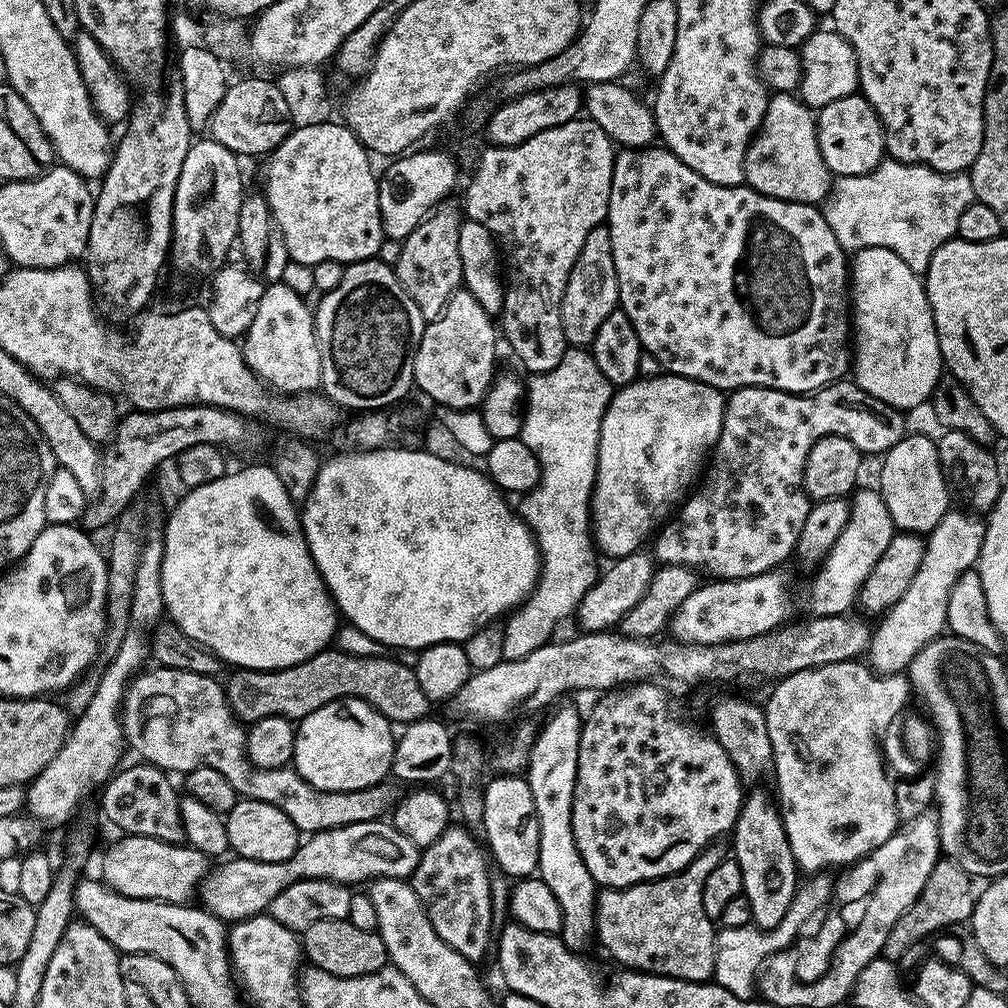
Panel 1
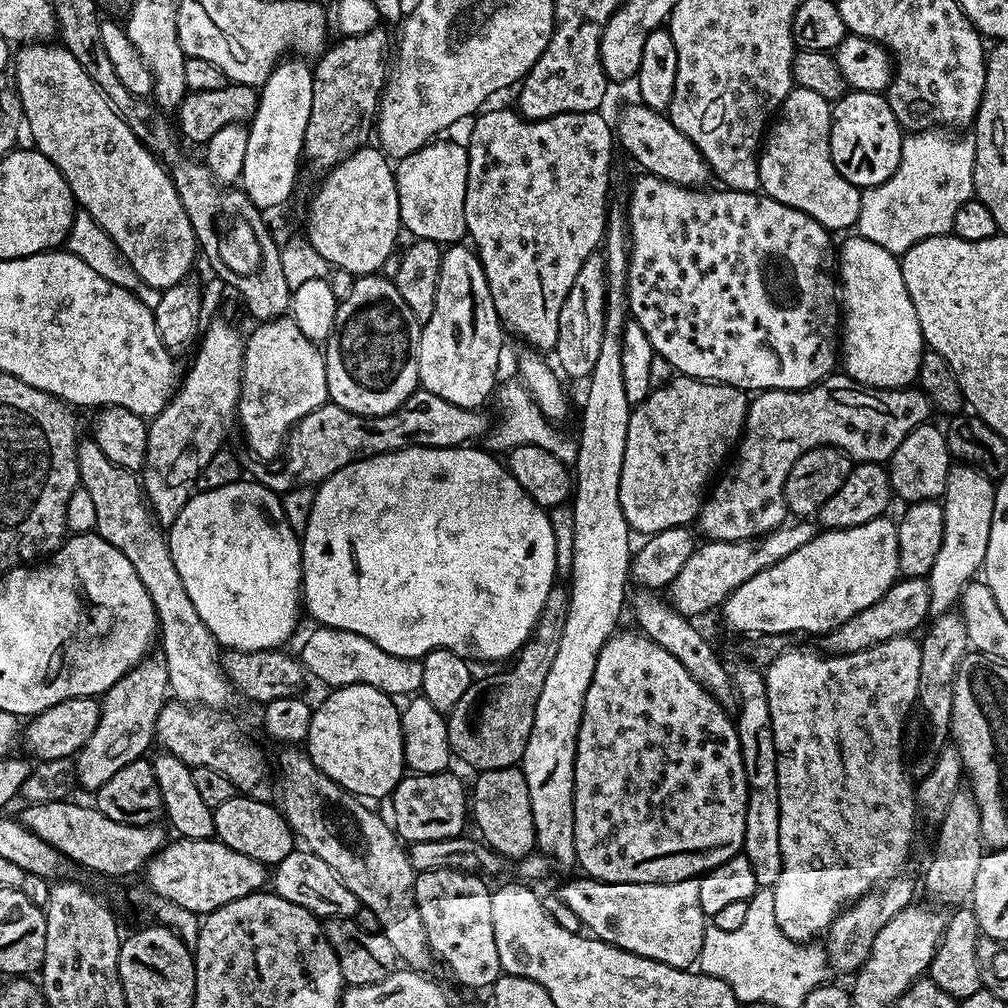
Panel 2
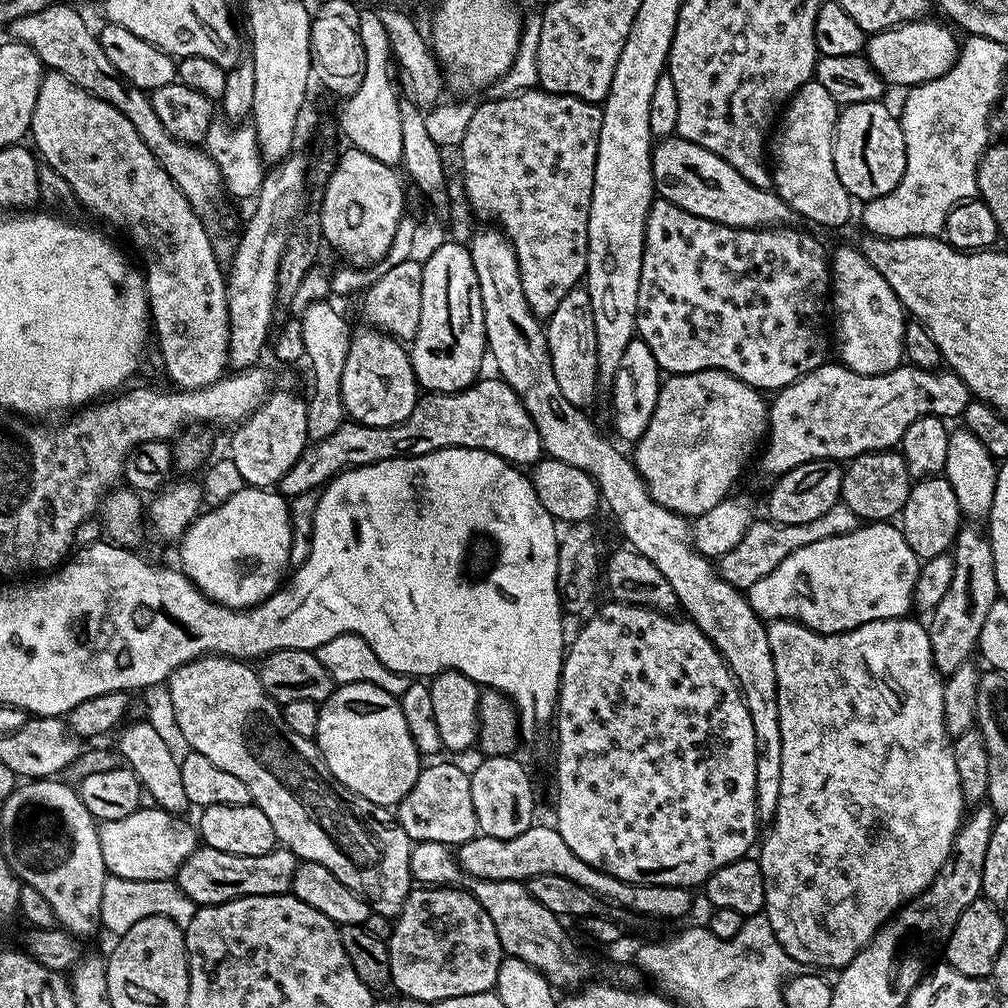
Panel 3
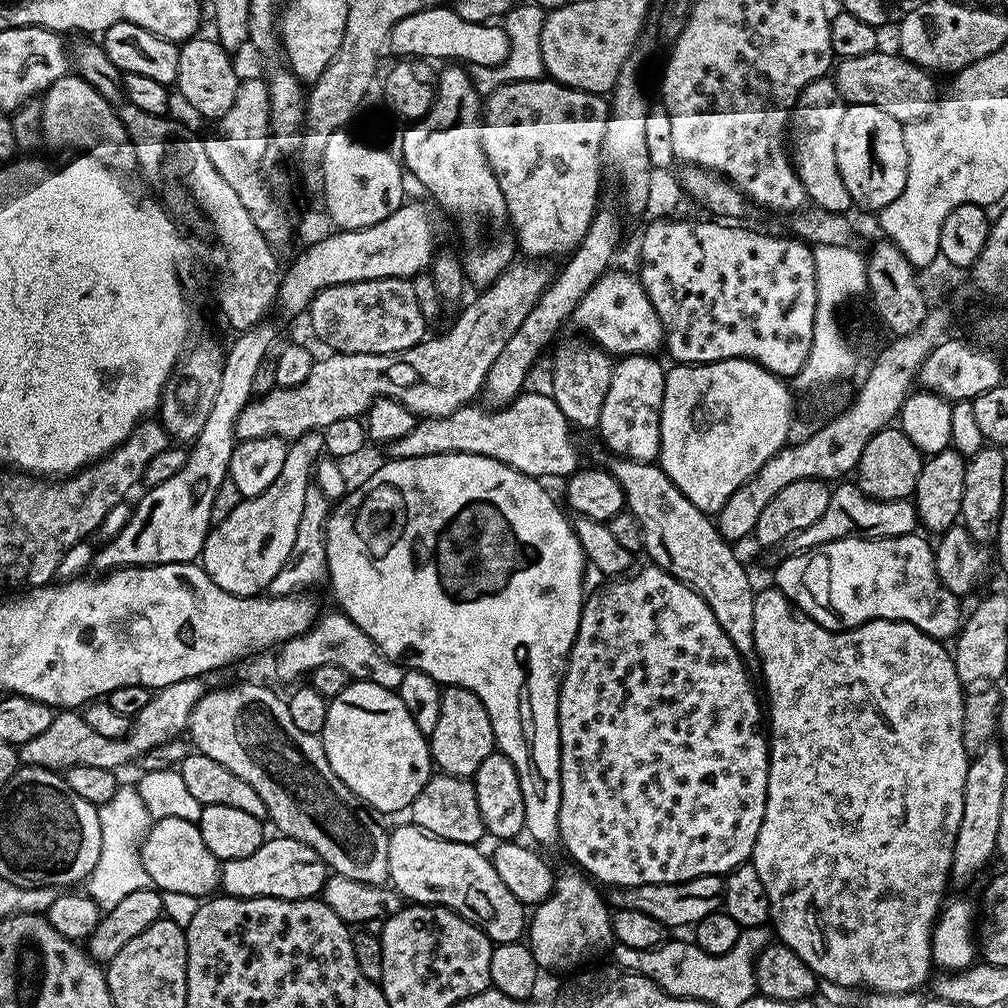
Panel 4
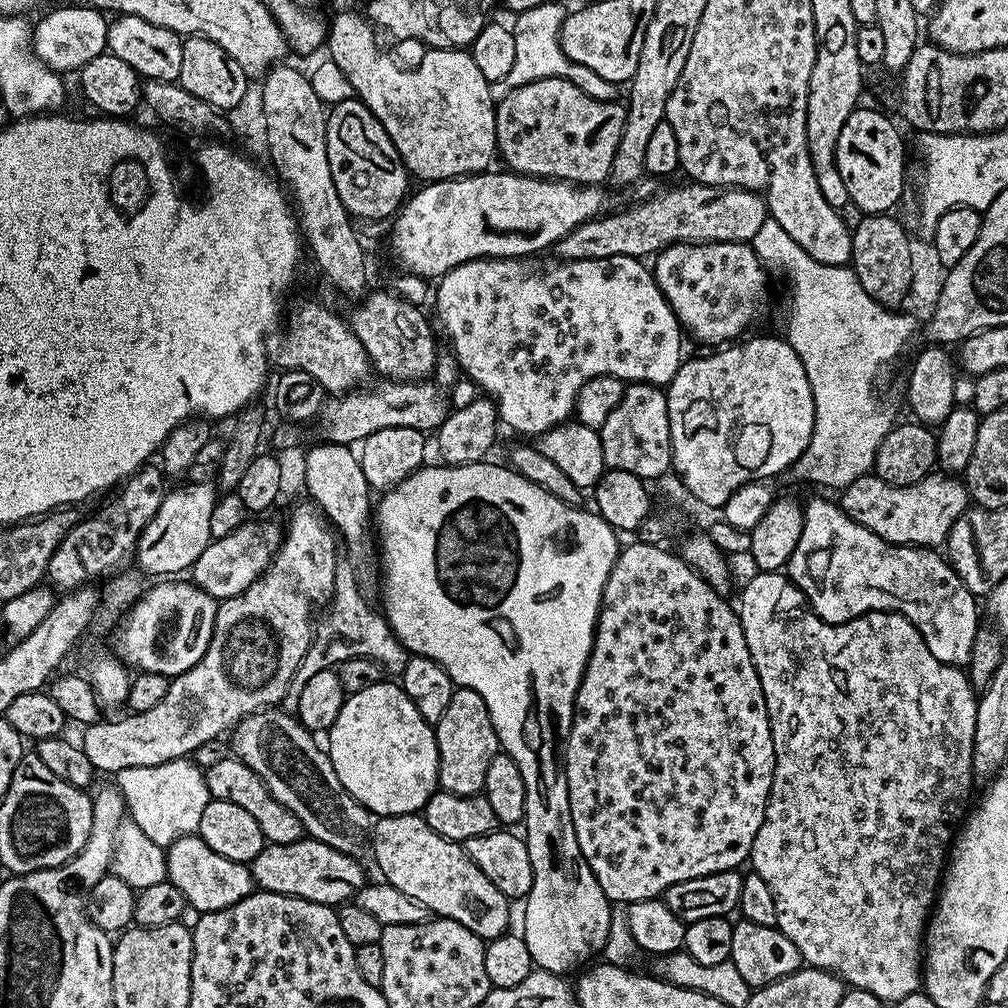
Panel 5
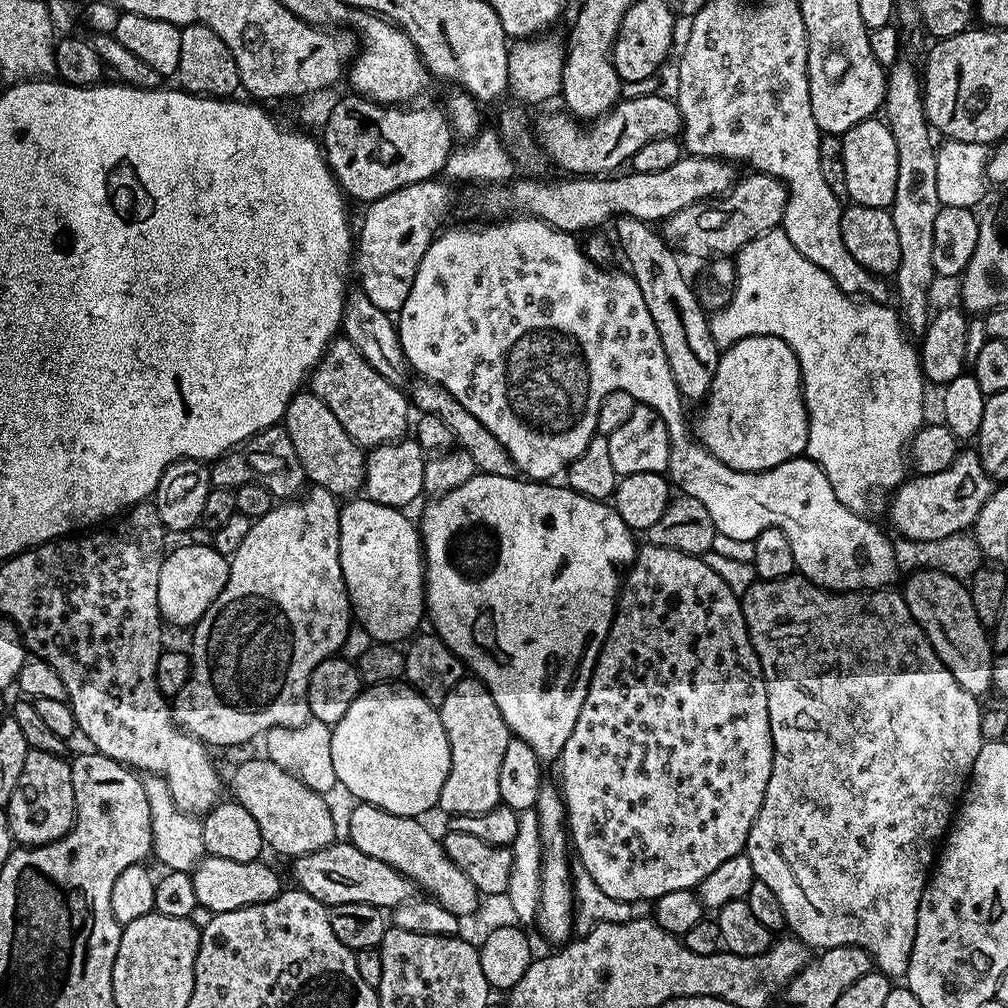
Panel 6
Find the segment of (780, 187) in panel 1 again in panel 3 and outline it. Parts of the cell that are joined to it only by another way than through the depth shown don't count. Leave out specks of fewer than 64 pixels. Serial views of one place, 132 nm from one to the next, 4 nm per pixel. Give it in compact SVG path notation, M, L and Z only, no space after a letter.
M813 78L792 95L783 109L770 148L774 191L792 207L797 217L805 216L824 228L842 227L851 218L854 205L854 197L846 190L846 186L842 186L834 166L837 115L838 106L834 98L830 98L829 92Z

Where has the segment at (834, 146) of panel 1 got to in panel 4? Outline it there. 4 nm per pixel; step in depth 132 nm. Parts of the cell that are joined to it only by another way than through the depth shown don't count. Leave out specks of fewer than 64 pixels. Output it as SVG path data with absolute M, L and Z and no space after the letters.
M847 105L842 114L842 126L838 130L838 170L857 209L865 208L866 211L876 214L880 209L890 206L890 202L894 202L894 198L898 198L898 194L902 194L906 186L908 155L904 141L904 124L890 118L886 110L878 110L878 106Z

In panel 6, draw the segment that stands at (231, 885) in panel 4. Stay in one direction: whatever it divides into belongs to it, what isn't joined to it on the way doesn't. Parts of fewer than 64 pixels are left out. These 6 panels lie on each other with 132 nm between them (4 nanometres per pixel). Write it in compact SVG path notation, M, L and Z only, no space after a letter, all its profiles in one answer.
M333 842L322 850L302 854L291 861L292 876L296 879L295 887L301 892L310 894L325 906L340 903L368 903L383 910L397 908L402 902L413 899L414 885L401 872L362 854L351 842Z

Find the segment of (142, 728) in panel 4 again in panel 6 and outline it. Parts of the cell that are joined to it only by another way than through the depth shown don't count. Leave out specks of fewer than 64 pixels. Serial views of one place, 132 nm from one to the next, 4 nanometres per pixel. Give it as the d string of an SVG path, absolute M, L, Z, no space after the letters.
M312 486L299 498L277 503L263 518L253 523L250 534L246 534L242 546L238 546L236 555L231 557L228 566L228 581L222 590L222 594L218 594L218 598L214 598L214 602L206 610L204 617L194 626L196 637L192 640L192 648L190 647L192 673L186 682L186 686L182 686L182 690L170 704L172 721L183 732L198 738L213 749L232 748L235 744L244 744L247 740L254 739L255 736L257 738L263 737L267 730L272 727L296 728L309 723L308 683L310 682L310 674L314 674L314 666L318 666L318 662L337 655L343 649L349 631L354 624L353 606L348 598L339 557L340 510L341 505L338 503L337 497L330 494L330 490Z

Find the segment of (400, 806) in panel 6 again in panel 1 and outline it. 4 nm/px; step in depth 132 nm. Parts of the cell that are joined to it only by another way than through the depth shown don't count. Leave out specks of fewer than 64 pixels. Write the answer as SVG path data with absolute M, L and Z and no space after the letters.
M343 697L299 720L292 764L318 790L366 790L389 779L397 742L392 730L394 724L374 706L358 697Z

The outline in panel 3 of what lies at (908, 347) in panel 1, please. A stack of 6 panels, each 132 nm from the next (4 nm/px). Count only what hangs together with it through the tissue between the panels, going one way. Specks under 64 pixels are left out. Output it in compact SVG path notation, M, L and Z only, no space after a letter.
M840 248L830 256L830 296L840 327L839 363L860 376L881 376L901 367L904 355L904 305L890 290L890 282L856 248Z

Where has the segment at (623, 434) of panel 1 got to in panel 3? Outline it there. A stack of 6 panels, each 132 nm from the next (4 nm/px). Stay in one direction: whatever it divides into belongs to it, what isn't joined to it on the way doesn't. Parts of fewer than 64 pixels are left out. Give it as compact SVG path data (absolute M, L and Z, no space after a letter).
M702 370L672 374L660 385L658 406L650 414L650 426L640 440L635 441L634 463L650 490L652 500L666 510L677 512L685 518L706 514L718 506L733 491L744 463L752 456L752 447L765 439L768 431L769 405L761 393L746 382L722 370Z

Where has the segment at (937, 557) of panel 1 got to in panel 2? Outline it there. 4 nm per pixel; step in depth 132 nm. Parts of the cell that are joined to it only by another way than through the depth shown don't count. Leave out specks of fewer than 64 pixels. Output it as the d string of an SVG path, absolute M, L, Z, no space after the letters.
M956 462L949 468L946 490L942 497L942 547L926 577L932 599L930 613L949 611L959 601L964 587L983 569L986 546L990 546L990 522L994 522L994 498L997 491L994 481L974 466Z

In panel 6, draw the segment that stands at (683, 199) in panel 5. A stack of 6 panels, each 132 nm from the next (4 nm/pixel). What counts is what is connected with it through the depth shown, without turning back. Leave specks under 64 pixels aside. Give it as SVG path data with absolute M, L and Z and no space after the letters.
M764 172L747 175L741 175L723 196L699 200L694 206L686 206L686 210L678 210L678 214L663 220L664 239L681 253L689 252L692 256L708 256L707 258L728 258L745 248L752 240L765 236L767 232L777 231L784 222L788 201L787 184Z

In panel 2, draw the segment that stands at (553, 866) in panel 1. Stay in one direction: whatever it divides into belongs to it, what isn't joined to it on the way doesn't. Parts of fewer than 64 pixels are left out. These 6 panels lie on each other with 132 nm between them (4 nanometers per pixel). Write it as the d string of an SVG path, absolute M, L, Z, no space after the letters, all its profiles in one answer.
M609 215L604 229L604 239L602 241L602 255L604 258L604 277L608 279L608 293L604 303L604 333L602 334L602 348L598 350L598 362L594 362L594 370L586 377L588 389L584 392L584 409L580 412L580 436L576 440L576 463L574 465L574 491L570 497L570 507L572 517L574 518L574 546L572 547L572 571L570 579L572 584L568 588L569 594L569 614L566 616L566 622L562 629L562 638L558 647L558 654L555 655L554 662L551 663L550 672L543 683L542 692L538 697L537 708L534 710L533 729L530 732L529 741L526 744L524 759L522 761L522 771L526 778L526 786L530 794L530 810L534 814L534 830L536 831L536 848L543 855L547 856L553 865L561 864L562 867L573 867L576 864L576 851L574 850L574 758L576 757L576 739L578 730L582 722L584 713L584 703L586 702L586 690L590 690L590 682L594 678L594 666L598 662L598 654L602 646L615 636L621 627L620 615L626 612L626 592L624 596L624 587L630 584L630 569L632 567L633 545L628 545L628 536L630 529L626 518L622 514L622 502L618 502L618 482L622 478L622 454L626 450L626 426L630 426L630 414L633 405L626 398L626 386L622 386L622 330L626 321L629 319L628 311L628 246L629 239L626 235L626 224L623 219Z

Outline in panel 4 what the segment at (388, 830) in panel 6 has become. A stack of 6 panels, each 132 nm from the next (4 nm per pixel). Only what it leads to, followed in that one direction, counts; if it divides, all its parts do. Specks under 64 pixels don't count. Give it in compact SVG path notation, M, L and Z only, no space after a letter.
M411 822L400 824L396 829L393 827L388 841L390 842L388 879L391 887L395 888L405 901L413 904L439 904L441 908L457 912L471 924L480 927L493 945L514 944L525 935L526 905L518 902L514 894L510 894L508 887L502 883L502 878L498 878L498 870L494 870L491 859L485 853L483 856L477 845L440 840Z

